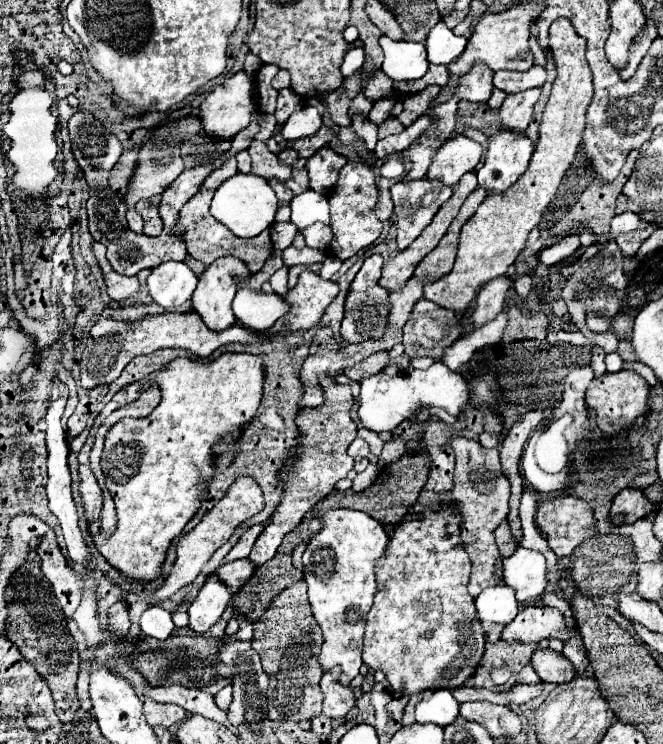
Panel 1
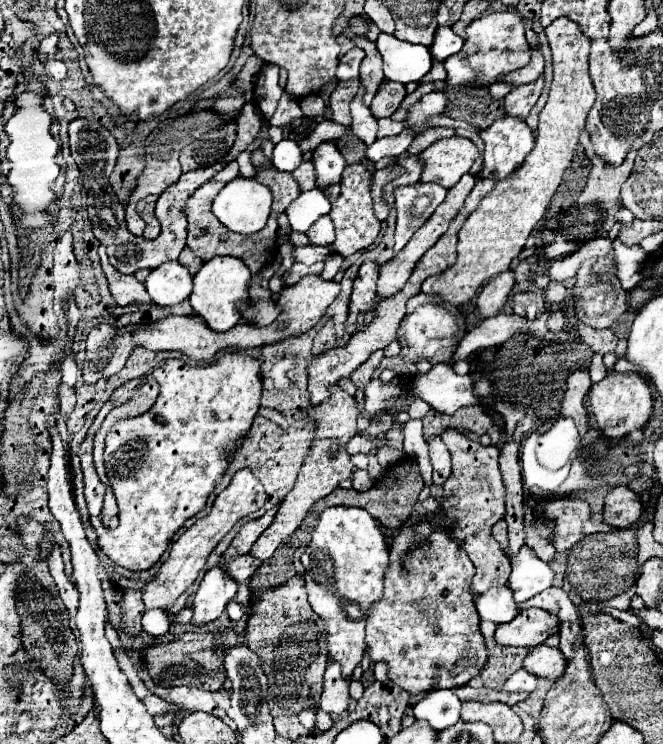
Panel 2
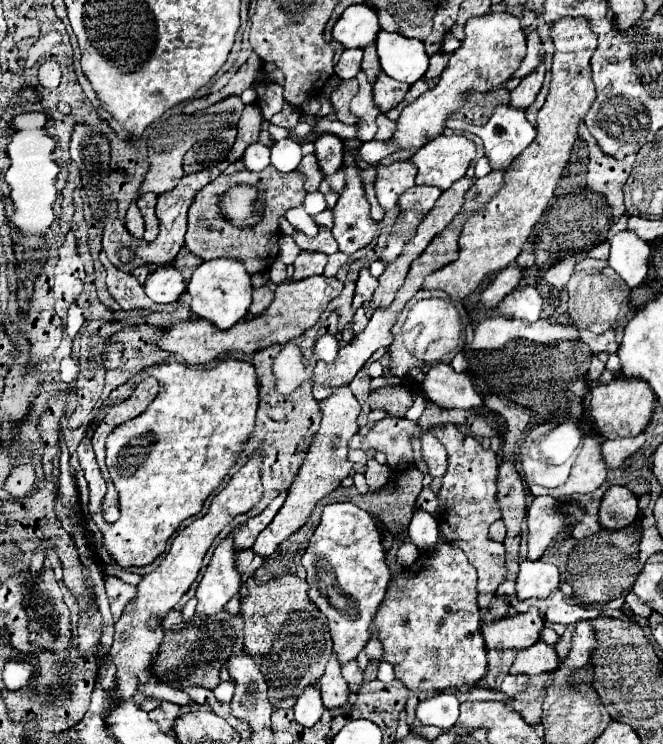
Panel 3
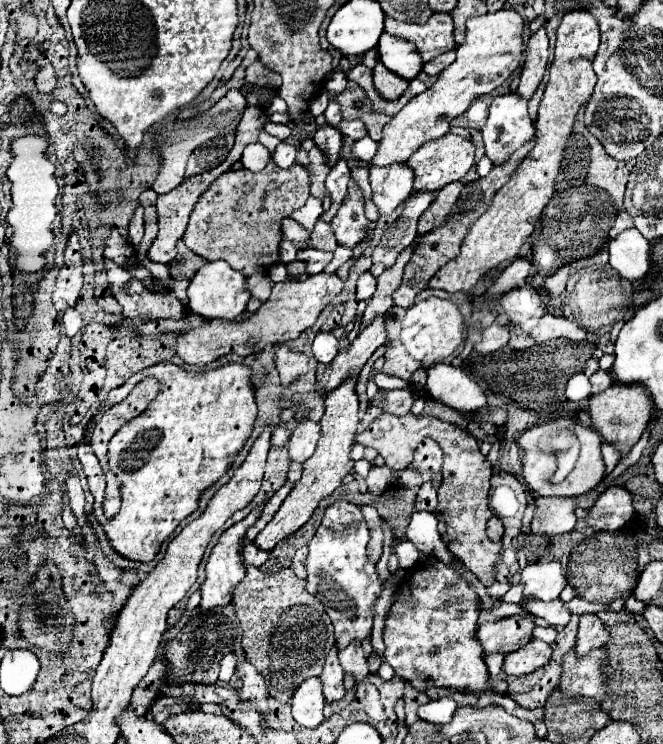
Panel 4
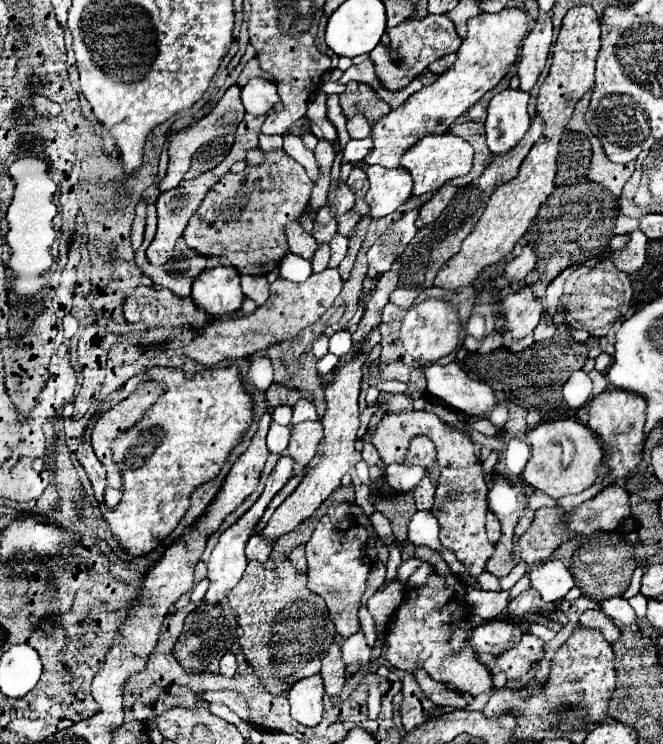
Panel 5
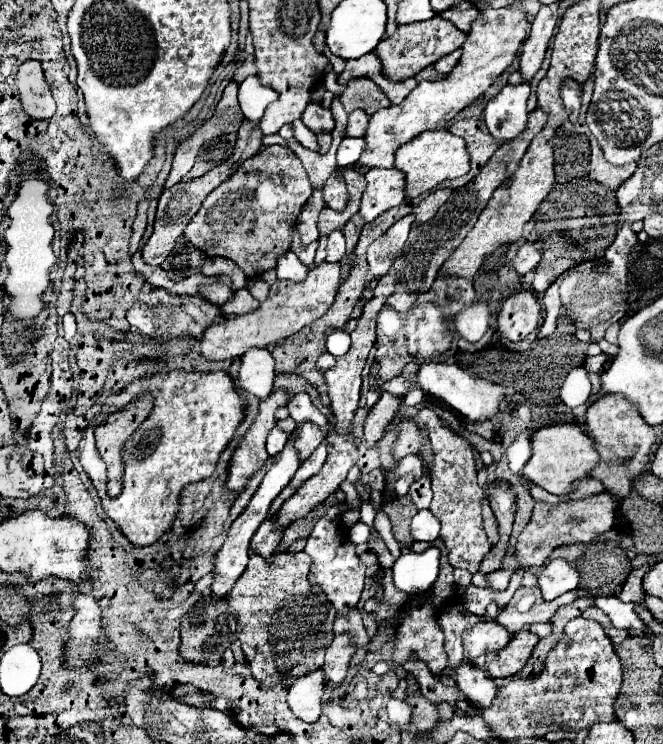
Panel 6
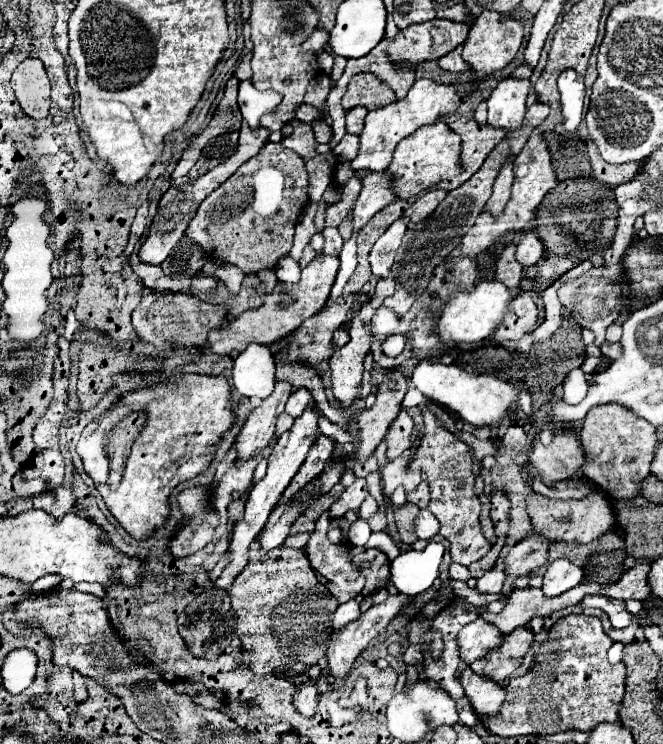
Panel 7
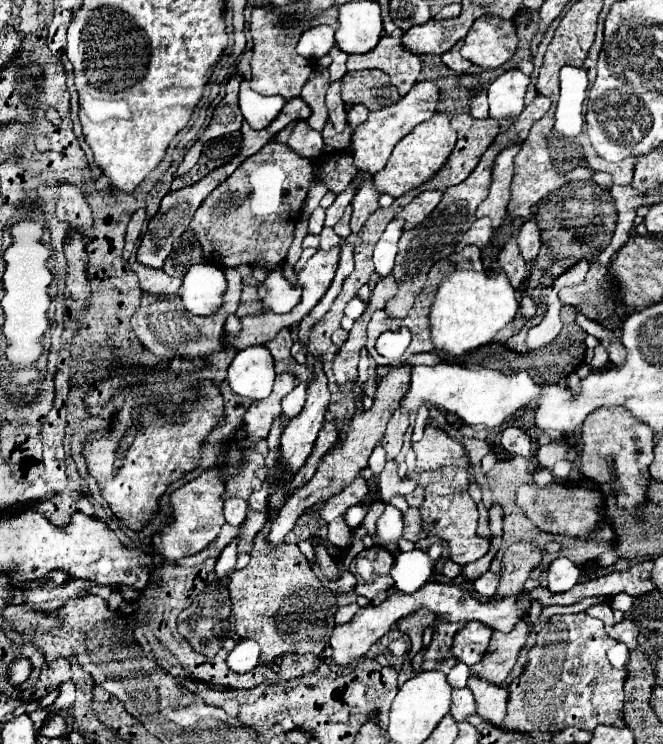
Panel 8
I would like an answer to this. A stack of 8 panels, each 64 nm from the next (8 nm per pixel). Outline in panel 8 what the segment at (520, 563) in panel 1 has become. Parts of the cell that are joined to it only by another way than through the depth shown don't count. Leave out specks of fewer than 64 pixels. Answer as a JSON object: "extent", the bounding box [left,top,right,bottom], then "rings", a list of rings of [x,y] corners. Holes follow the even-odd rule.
{"extent":[548,556,580,594],"rings":[[[564,556],[556,558],[548,568],[548,590],[554,594],[570,590],[580,578],[580,570]]]}

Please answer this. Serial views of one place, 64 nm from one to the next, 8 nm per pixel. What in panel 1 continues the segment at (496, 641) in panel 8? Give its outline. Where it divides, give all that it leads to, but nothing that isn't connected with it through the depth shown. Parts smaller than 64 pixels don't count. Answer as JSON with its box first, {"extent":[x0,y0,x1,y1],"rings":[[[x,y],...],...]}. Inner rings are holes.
{"extent":[530,648,574,684],"rings":[[[550,648],[536,650],[530,658],[530,664],[542,682],[554,682],[554,684],[560,682],[562,684],[562,682],[568,682],[574,674],[572,662],[564,654],[558,654]]]}

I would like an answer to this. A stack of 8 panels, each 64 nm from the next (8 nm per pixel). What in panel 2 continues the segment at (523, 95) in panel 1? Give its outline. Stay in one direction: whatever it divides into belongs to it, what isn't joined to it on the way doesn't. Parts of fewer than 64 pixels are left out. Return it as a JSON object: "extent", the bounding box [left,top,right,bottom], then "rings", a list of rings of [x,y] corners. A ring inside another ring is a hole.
{"extent":[504,76,544,120],"rings":[[[540,76],[538,80],[530,82],[530,84],[522,84],[516,90],[512,90],[506,98],[504,98],[504,108],[506,114],[510,116],[520,116],[522,120],[528,116],[530,108],[536,104],[540,92],[542,92],[542,82],[544,78]]]}

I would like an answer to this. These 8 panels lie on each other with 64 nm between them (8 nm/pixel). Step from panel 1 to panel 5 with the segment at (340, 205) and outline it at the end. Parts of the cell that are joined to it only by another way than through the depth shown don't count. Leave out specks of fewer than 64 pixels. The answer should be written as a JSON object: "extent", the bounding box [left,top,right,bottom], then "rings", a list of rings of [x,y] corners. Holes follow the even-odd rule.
{"extent":[338,210,360,236],"rings":[[[352,210],[338,216],[338,232],[344,234],[344,236],[350,236],[354,232],[354,226],[356,226],[358,220],[360,220],[360,214],[354,214]]]}

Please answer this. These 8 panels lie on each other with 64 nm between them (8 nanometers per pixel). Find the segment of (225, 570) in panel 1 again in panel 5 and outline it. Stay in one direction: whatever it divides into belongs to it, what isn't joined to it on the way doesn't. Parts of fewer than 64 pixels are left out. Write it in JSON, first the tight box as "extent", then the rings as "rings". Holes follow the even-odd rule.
{"extent":[246,532,274,562],"rings":[[[256,532],[248,544],[246,544],[246,558],[248,560],[258,560],[258,562],[266,562],[270,558],[274,544],[270,544],[262,532]]]}

